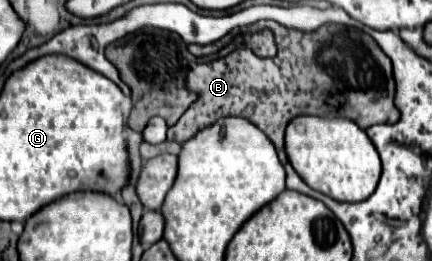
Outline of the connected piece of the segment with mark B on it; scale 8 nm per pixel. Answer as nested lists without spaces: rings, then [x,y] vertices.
[[[256,22],[246,28],[270,28],[276,38],[278,54],[274,58],[260,58],[254,52],[240,48],[226,58],[208,64],[192,62],[188,68],[186,88],[198,94],[198,100],[172,128],[168,128],[168,140],[186,142],[198,130],[210,126],[222,116],[244,116],[272,140],[280,162],[286,164],[284,130],[296,116],[350,118],[362,130],[374,124],[394,124],[396,106],[392,62],[366,32],[338,24],[322,26],[310,34],[288,30],[278,22]]]

